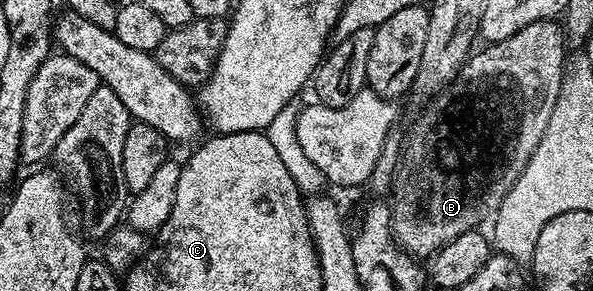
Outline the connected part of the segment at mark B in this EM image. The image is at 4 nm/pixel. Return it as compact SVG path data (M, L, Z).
M556 20L522 26L518 34L473 51L451 84L435 97L432 103L436 104L417 118L408 144L406 140L403 145L402 163L390 188L392 238L408 255L431 257L446 242L458 238L458 234L479 229L480 223L495 213L534 150L538 150L546 126L550 126L550 114L554 114L554 102L560 96L566 71L564 44L566 33Z

